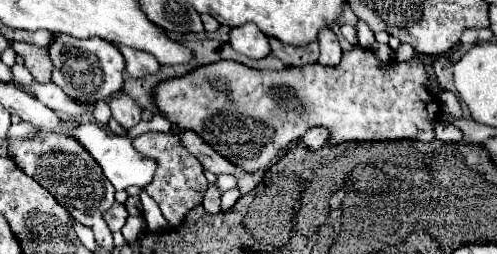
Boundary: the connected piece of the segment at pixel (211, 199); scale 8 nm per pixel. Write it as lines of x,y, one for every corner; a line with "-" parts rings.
209,184
207,191
204,194
202,205
205,210
211,214
220,211
221,194
215,184

